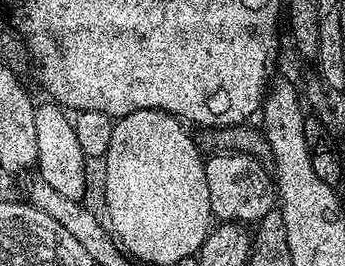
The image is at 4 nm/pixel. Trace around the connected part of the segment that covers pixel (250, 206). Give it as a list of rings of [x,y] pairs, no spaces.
[[[219,152],[211,155],[206,160],[206,177],[210,214],[215,221],[250,226],[275,211],[276,185],[271,173],[251,156],[242,152]]]

